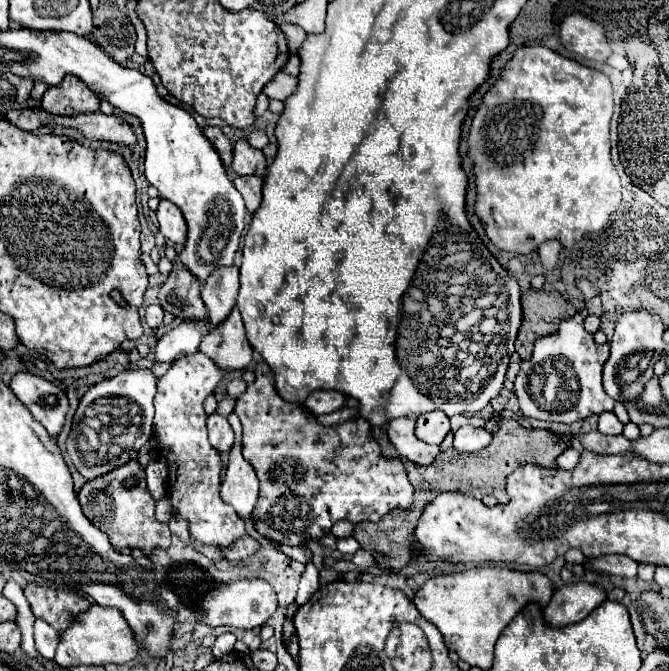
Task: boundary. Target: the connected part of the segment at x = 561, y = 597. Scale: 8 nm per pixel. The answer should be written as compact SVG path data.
M578 582L562 586L554 592L548 608L544 608L546 622L552 626L566 626L586 618L596 606L606 600L606 590L596 584Z

